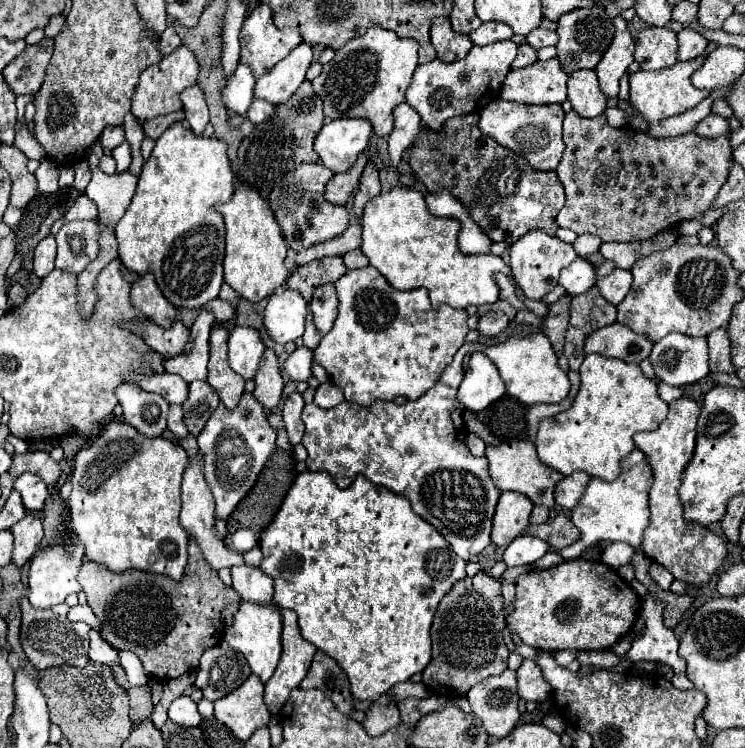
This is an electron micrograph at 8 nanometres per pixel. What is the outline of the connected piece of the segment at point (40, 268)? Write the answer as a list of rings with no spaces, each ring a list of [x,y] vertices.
[[[49,234],[49,236],[47,236],[45,240],[41,240],[39,246],[35,248],[35,260],[33,260],[33,264],[35,264],[35,274],[37,274],[39,278],[47,276],[47,272],[51,272],[51,270],[55,268],[53,262],[55,262],[55,238],[53,238],[53,234]]]

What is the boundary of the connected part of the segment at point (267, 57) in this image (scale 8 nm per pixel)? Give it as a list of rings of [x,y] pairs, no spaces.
[[[261,2],[247,14],[241,28],[241,64],[249,64],[255,78],[259,78],[263,72],[271,70],[279,60],[283,60],[299,42],[301,34],[295,28],[277,28],[271,20],[271,8]]]

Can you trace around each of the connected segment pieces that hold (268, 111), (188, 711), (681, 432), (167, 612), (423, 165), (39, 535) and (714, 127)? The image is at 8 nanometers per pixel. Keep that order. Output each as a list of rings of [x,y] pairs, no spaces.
[[[253,98],[249,110],[247,110],[247,118],[253,122],[253,124],[259,124],[263,120],[267,120],[271,114],[273,114],[273,104],[269,104],[267,100],[259,100],[259,98]]]
[[[179,696],[169,706],[169,718],[181,726],[199,726],[201,716],[197,712],[197,704],[189,696]]]
[[[679,398],[671,402],[669,414],[657,430],[639,432],[633,436],[635,446],[647,456],[649,466],[653,470],[653,486],[649,490],[651,516],[649,516],[649,526],[643,532],[641,550],[651,560],[669,568],[677,580],[683,580],[687,584],[707,584],[713,572],[721,568],[723,560],[727,558],[727,542],[721,536],[711,532],[707,526],[683,520],[683,504],[677,494],[681,486],[681,474],[693,458],[695,436],[697,436],[695,426],[699,412],[701,408],[695,400]]]
[[[191,540],[189,542],[189,560],[185,566],[185,574],[179,582],[153,574],[143,570],[125,570],[121,574],[111,572],[103,564],[85,560],[79,568],[77,576],[83,592],[87,594],[87,604],[93,608],[93,614],[101,622],[101,638],[107,640],[117,650],[129,650],[139,656],[145,672],[157,680],[171,680],[181,674],[193,672],[199,666],[201,654],[219,644],[223,640],[223,622],[221,622],[221,610],[229,604],[239,600],[239,594],[233,590],[233,586],[225,586],[217,574],[201,556],[199,546]]]
[[[471,112],[467,116],[457,116],[447,120],[443,124],[443,130],[435,134],[435,140],[429,140],[427,136],[417,138],[409,146],[409,164],[417,174],[417,178],[427,186],[429,192],[435,192],[439,188],[449,188],[451,194],[467,206],[471,218],[485,230],[485,234],[493,242],[513,244],[529,230],[537,230],[537,228],[555,234],[555,230],[559,228],[555,224],[555,216],[565,204],[565,190],[557,174],[553,170],[551,172],[535,170],[523,156],[509,152],[505,146],[497,144],[491,136],[485,136],[477,124],[479,124],[479,114]]]
[[[27,514],[23,520],[11,526],[11,532],[13,532],[13,562],[17,566],[23,566],[33,558],[43,540],[43,524],[37,516]]]
[[[709,114],[695,128],[695,134],[703,136],[703,138],[715,138],[715,136],[721,136],[721,134],[727,134],[727,132],[729,132],[727,120],[723,116],[715,116],[715,114]]]

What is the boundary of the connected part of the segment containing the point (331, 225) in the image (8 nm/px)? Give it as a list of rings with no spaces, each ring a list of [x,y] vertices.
[[[313,162],[313,164],[299,164],[299,168],[295,168],[293,174],[285,176],[283,182],[279,186],[275,186],[269,194],[269,204],[271,210],[283,230],[283,236],[289,244],[289,248],[293,248],[295,252],[309,248],[313,244],[331,240],[339,234],[343,234],[343,230],[349,226],[349,212],[345,206],[335,206],[331,202],[325,200],[323,192],[325,192],[325,184],[333,178],[333,172],[327,170],[321,162]]]

